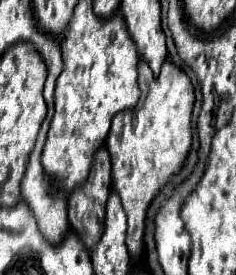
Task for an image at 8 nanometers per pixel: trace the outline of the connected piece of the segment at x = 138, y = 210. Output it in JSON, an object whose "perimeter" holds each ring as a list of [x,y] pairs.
{"perimeter":[[[143,59],[137,69],[140,99],[134,109],[122,111],[112,119],[112,127],[106,137],[106,149],[112,159],[112,187],[120,195],[128,217],[126,245],[134,259],[142,257],[144,217],[150,201],[160,191],[160,187],[174,173],[178,173],[188,155],[192,143],[190,119],[194,109],[194,87],[188,75],[170,59],[164,59],[162,71],[156,79]]]}

